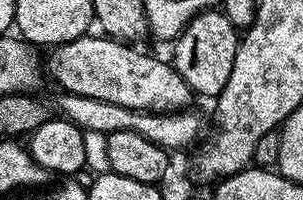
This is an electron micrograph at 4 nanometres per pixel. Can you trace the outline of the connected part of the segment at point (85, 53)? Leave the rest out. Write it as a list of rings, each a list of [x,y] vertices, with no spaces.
[[[83,36],[71,42],[63,42],[62,45],[53,47],[51,54],[54,55],[51,56],[50,62],[48,58],[49,77],[51,74],[62,85],[59,87],[65,93],[76,96],[92,96],[92,100],[108,100],[112,104],[120,104],[124,108],[151,110],[154,114],[172,114],[185,110],[191,105],[191,88],[169,61],[161,62],[160,59],[153,58],[150,54],[141,54],[138,48],[120,42],[116,38],[109,36],[90,37]]]

